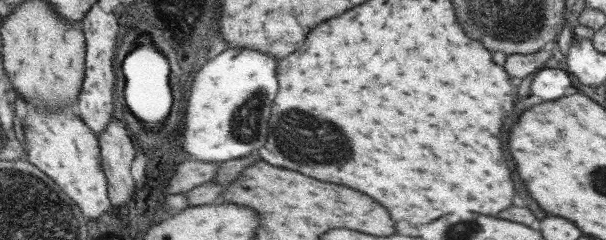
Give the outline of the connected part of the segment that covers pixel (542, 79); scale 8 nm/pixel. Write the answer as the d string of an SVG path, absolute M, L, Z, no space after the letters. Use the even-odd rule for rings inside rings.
M542 68L535 72L534 80L530 84L530 92L540 96L542 100L554 100L564 96L566 88L570 88L571 74L564 68Z

